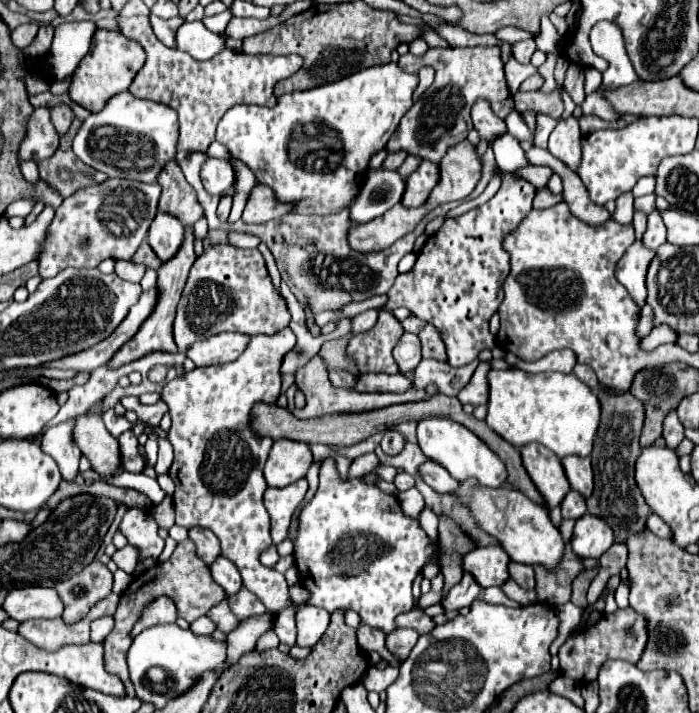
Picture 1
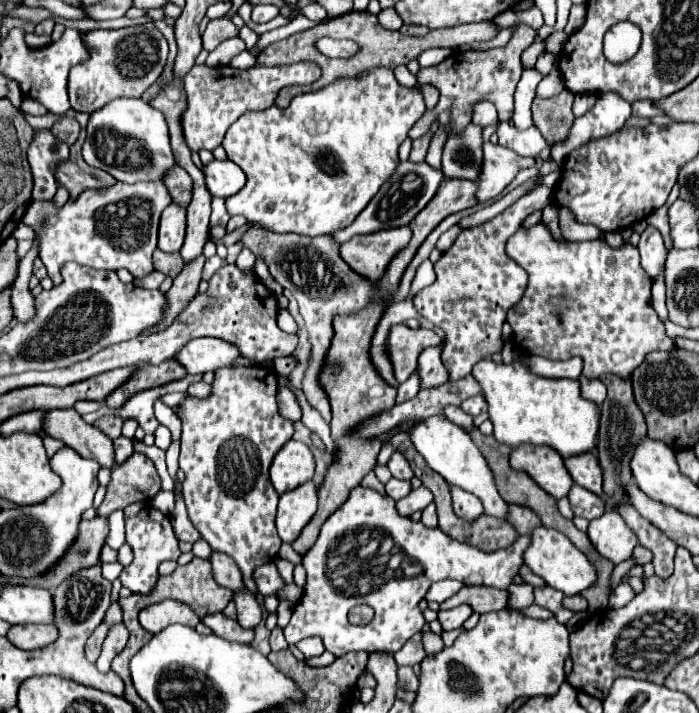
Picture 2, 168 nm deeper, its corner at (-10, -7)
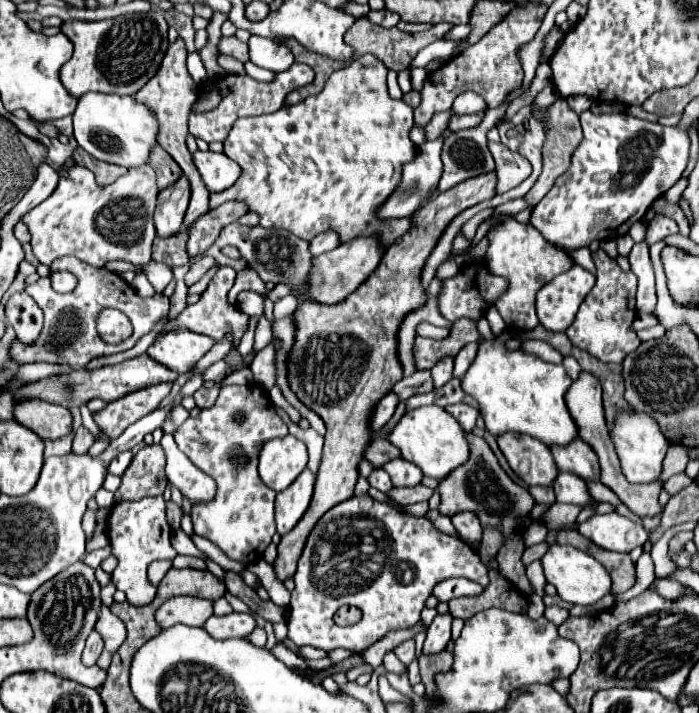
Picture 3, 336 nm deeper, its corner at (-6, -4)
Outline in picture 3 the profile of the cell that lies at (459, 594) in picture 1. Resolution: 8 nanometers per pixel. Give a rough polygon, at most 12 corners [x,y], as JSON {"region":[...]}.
{"region":[[438,613],[428,627],[424,653],[442,651],[450,641],[452,615]]}

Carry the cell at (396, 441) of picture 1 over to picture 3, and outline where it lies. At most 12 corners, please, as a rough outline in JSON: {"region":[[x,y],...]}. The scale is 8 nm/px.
{"region":[[392,459],[382,469],[394,487],[414,487],[424,477],[406,459]]}

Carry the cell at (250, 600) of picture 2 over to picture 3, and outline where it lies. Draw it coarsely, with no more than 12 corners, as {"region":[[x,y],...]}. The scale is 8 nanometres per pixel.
{"region":[[250,613],[210,617],[204,629],[214,639],[246,637],[256,627]]}

